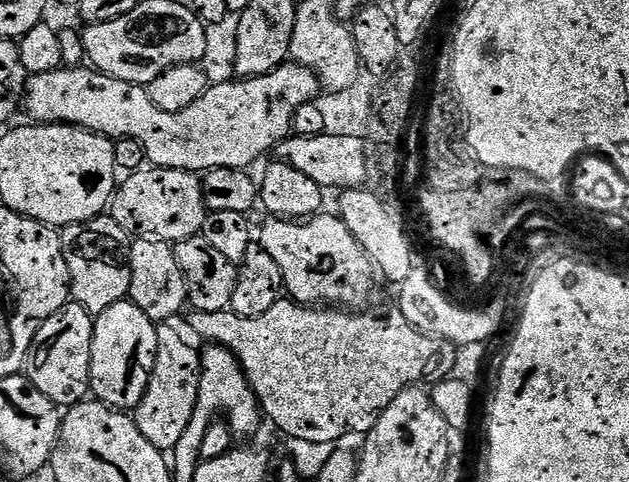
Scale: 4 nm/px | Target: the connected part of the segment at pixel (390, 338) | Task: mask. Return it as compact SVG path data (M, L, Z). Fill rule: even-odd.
M281 300L277 304L273 304L273 308L269 308L269 312L261 312L261 316L237 316L228 308L221 312L201 312L194 311L190 316L191 330L195 334L200 334L204 338L203 342L223 346L236 357L239 361L240 368L244 372L248 383L251 385L259 407L262 410L262 417L272 422L277 429L283 434L288 434L291 438L296 438L299 442L312 442L315 446L327 446L339 444L346 434L359 434L365 436L377 424L377 420L381 416L381 412L385 412L385 408L389 408L389 404L393 404L393 400L401 392L405 392L413 385L422 383L422 378L434 368L439 362L439 346L440 339L433 338L429 334L423 334L417 328L413 328L413 324L409 324L409 320L405 320L405 316L398 312L392 314L367 314L368 312L348 312L342 308L312 308L304 306L294 300Z

